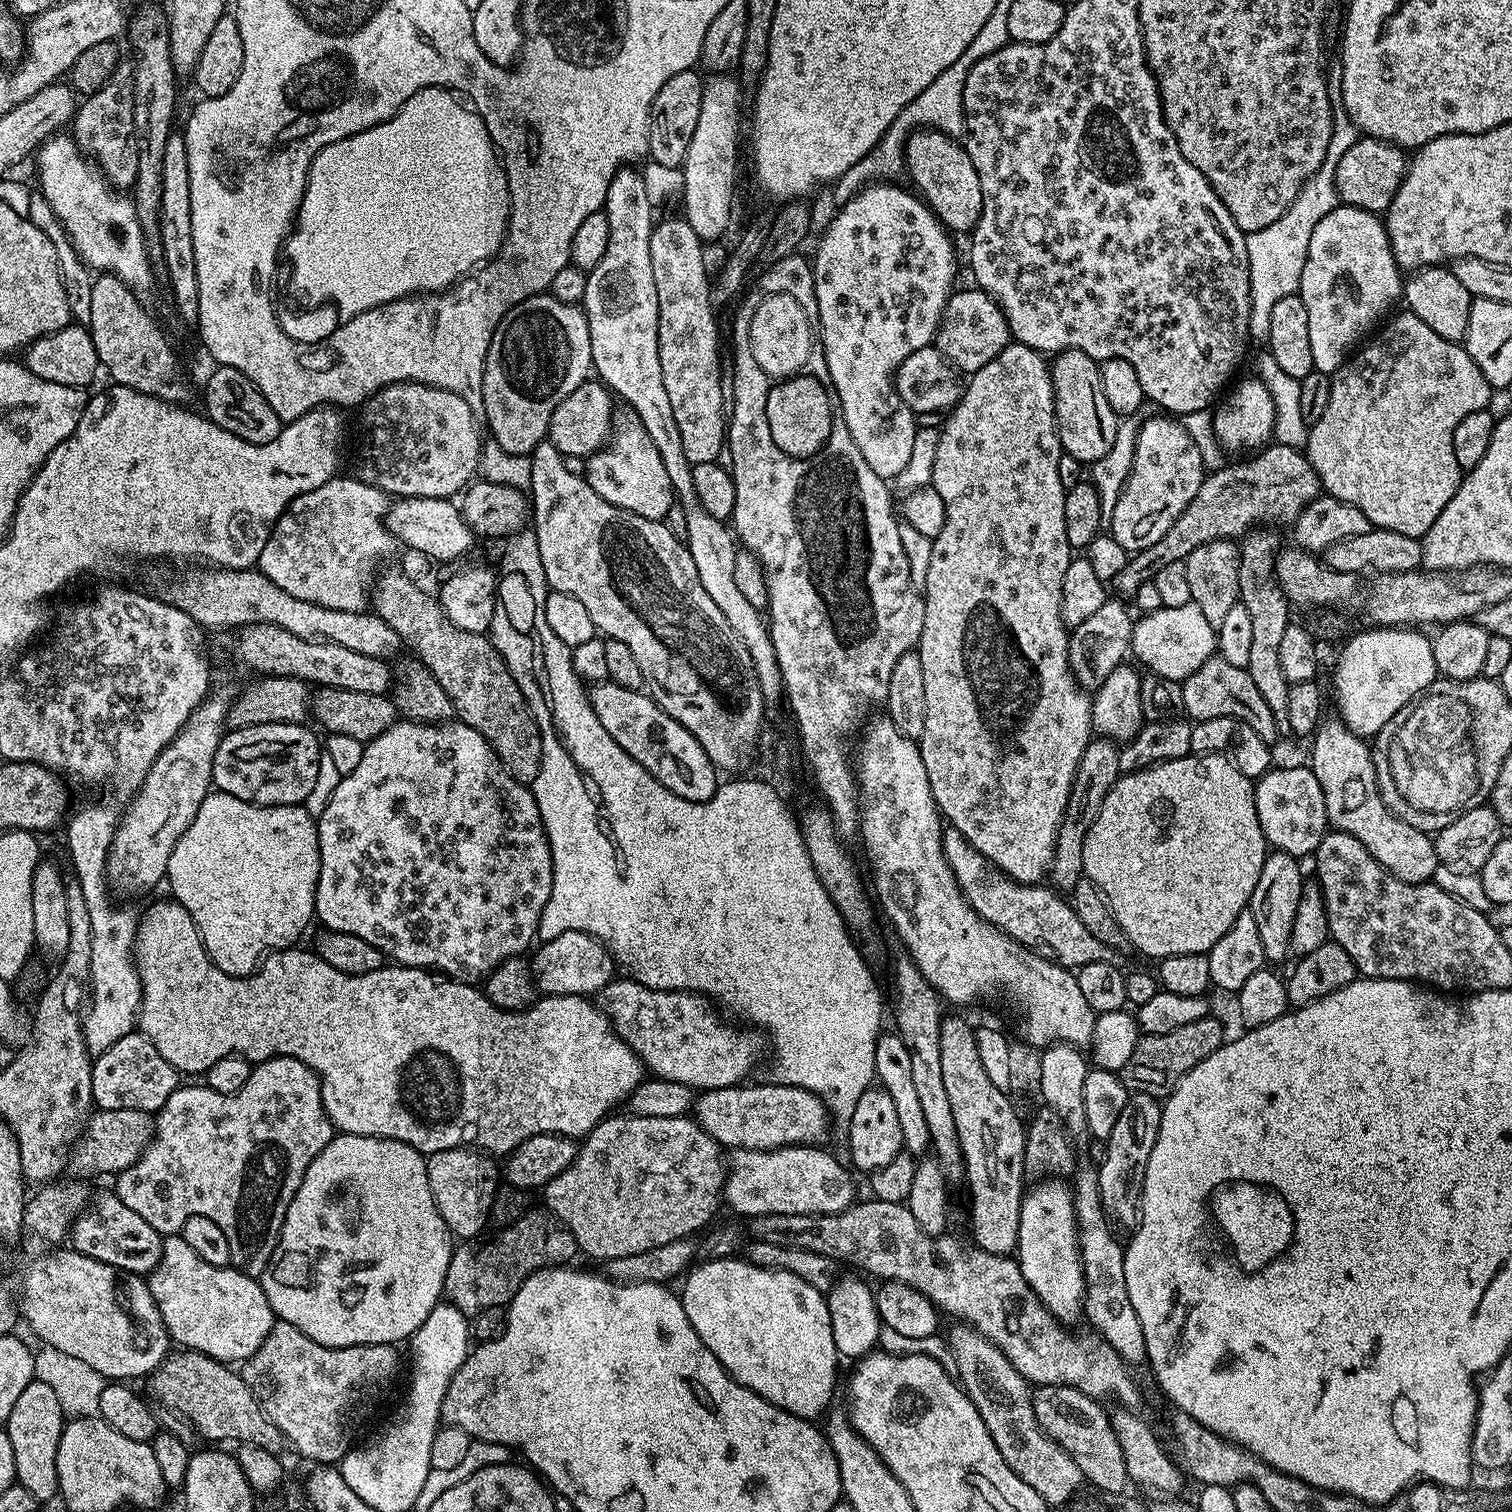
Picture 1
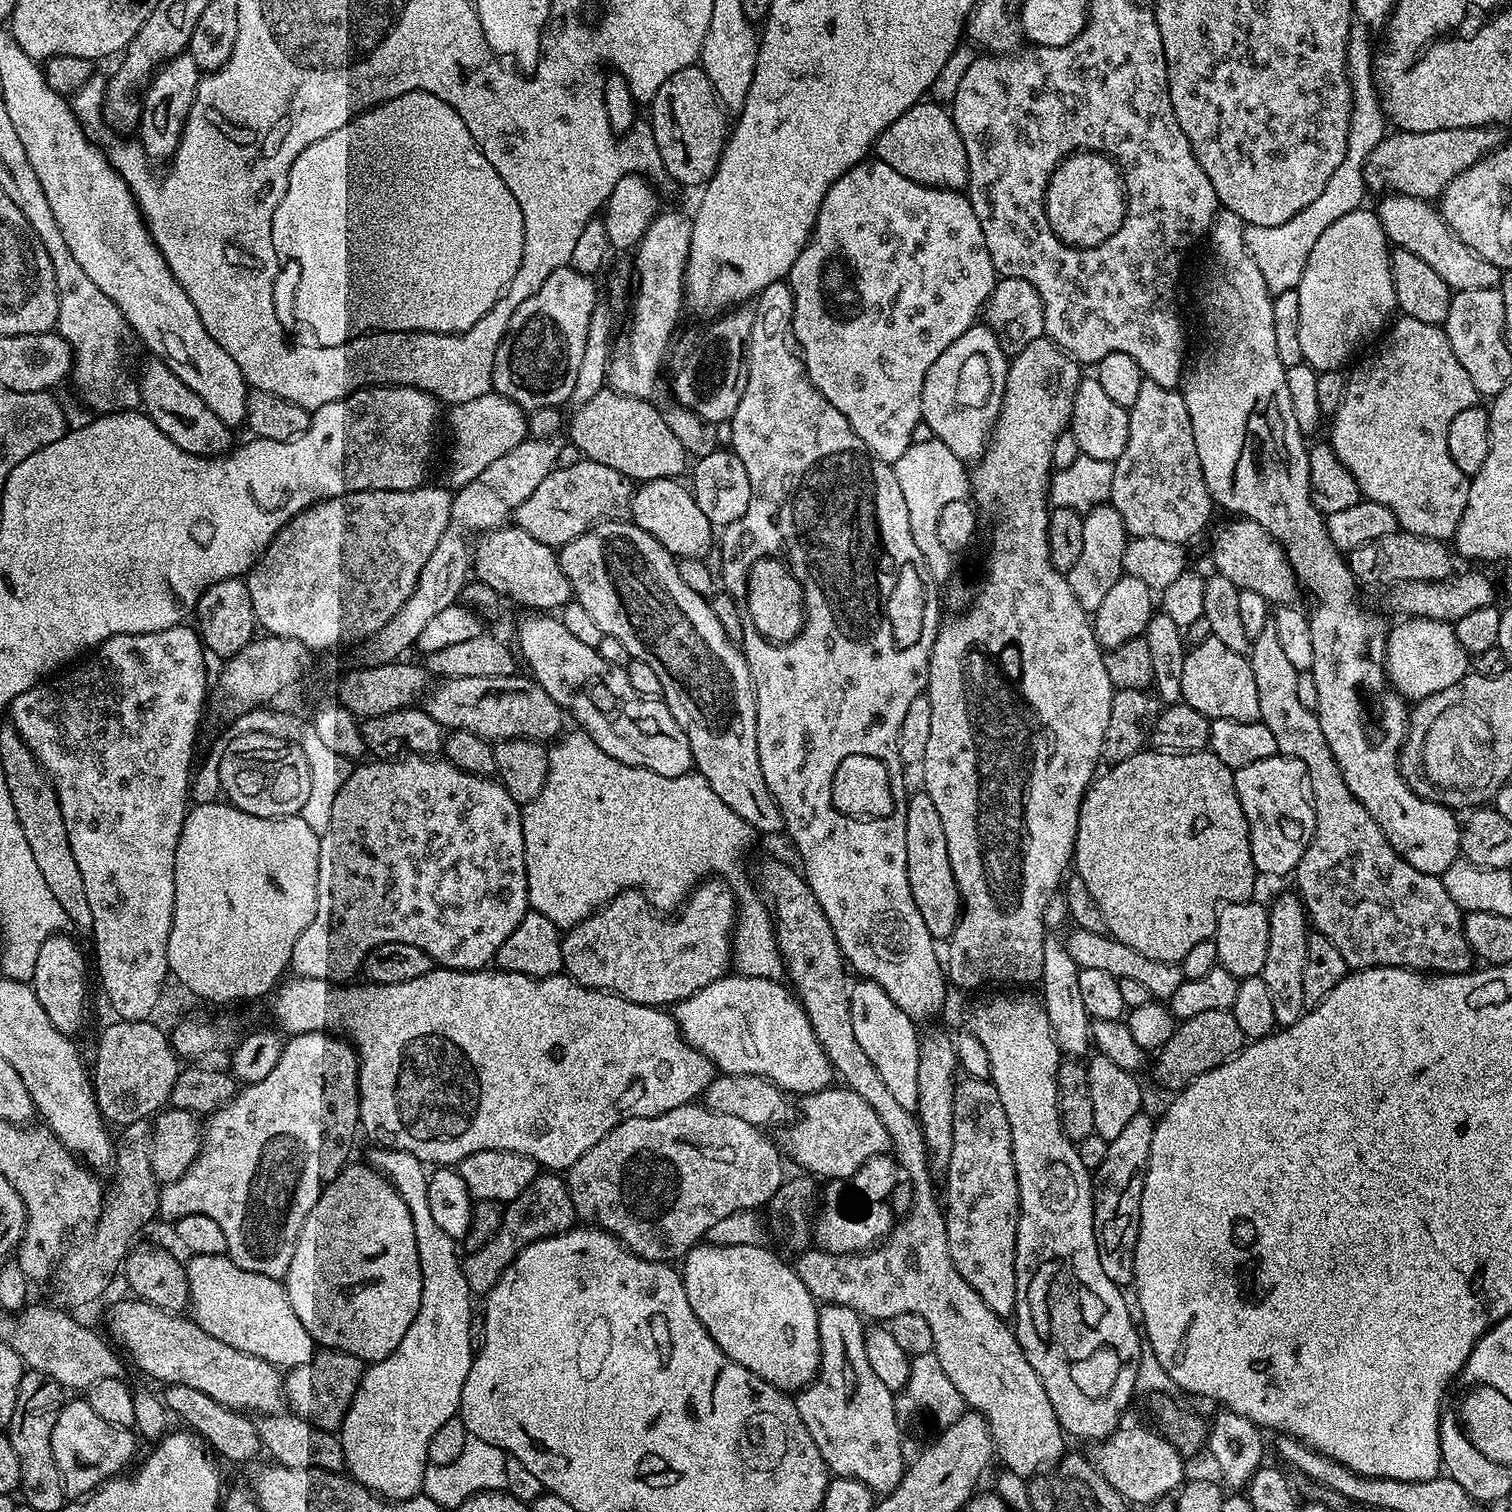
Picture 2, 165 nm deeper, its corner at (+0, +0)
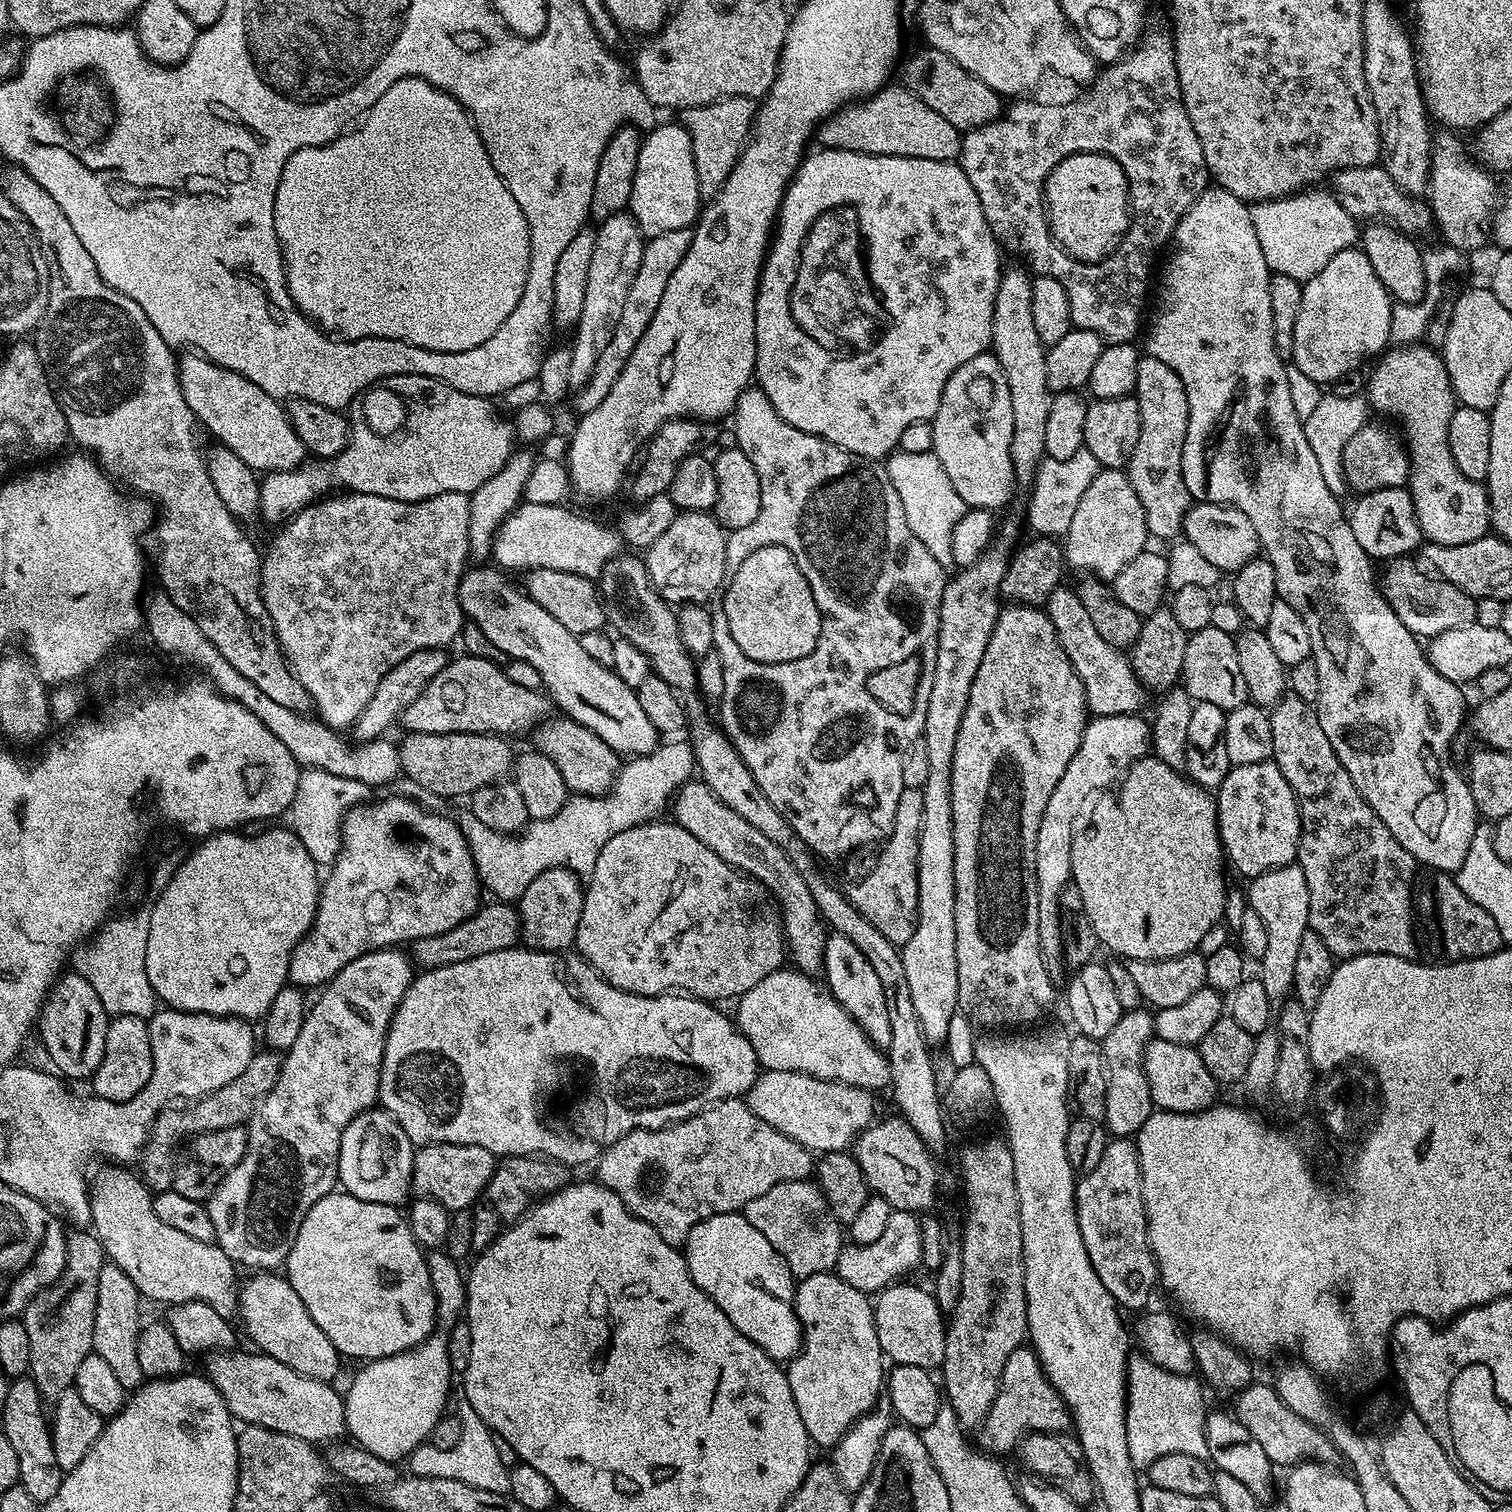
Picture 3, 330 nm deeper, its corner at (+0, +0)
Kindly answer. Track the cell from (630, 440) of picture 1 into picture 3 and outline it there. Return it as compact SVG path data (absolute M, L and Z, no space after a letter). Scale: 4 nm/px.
M681 511L647 550L643 561L656 592L673 606L701 604L721 591L729 571L725 529L708 512Z

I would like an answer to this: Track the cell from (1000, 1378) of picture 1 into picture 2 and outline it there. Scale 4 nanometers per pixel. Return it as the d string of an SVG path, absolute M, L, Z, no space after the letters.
M780 860L766 861L760 868L760 888L759 891L765 897L772 896L770 911L774 917L776 944L784 958L787 977L791 977L796 983L795 995L804 1008L804 1013L808 1015L808 1021L822 1050L832 1063L835 1075L839 1079L841 1076L844 1079L841 1081L856 1092L858 1098L863 1098L878 1114L878 1118L882 1118L882 1126L886 1126L891 1155L896 1157L901 1173L914 1190L912 1209L876 1247L868 1249L867 1252L840 1254L809 1246L795 1257L794 1267L798 1278L802 1278L802 1286L806 1286L806 1290L810 1290L812 1297L821 1305L850 1306L850 1310L854 1310L868 1322L890 1322L898 1314L918 1314L918 1318L922 1318L926 1326L930 1326L934 1351L938 1362L942 1362L942 1370L946 1370L946 1378L954 1382L958 1394L962 1394L965 1405L971 1411L980 1413L988 1424L995 1455L1004 1463L1003 1467L1025 1478L1039 1477L1055 1468L1066 1455L1064 1448L1066 1433L1054 1414L1050 1398L1046 1398L1046 1386L1042 1386L1042 1378L1038 1378L1038 1374L1034 1374L1034 1366L1026 1362L1026 1354L1018 1342L1015 1331L1009 1325L1008 1328L1004 1325L1007 1324L1005 1317L994 1314L994 1310L990 1310L990 1306L982 1302L982 1298L968 1285L966 1278L958 1274L950 1258L944 1210L938 1199L938 1192L936 1196L936 1190L932 1186L933 1173L930 1171L928 1148L924 1145L920 1122L913 1113L906 1111L893 1098L890 1089L882 1083L878 1070L874 1070L874 1062L866 1058L862 1046L858 1046L858 1038L854 1038L854 1022L850 1022L848 997L850 980L844 977L846 961L840 952L834 930L826 914L822 914L822 906L818 906L818 898L814 898L807 880L790 865L783 864Z

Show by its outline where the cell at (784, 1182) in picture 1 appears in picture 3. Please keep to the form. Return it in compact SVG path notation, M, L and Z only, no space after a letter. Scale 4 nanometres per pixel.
M893 1211L886 1231L879 1236L876 1242L869 1244L853 1244L840 1249L838 1262L835 1266L836 1275L842 1278L854 1290L865 1294L879 1294L890 1284L895 1284L907 1272L921 1267L922 1258L922 1230L917 1213Z

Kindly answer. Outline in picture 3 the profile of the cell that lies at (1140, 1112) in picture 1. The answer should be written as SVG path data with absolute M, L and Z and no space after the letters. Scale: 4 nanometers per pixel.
M1109 1139L1098 1166L1077 1179L1076 1213L1082 1242L1086 1242L1086 1254L1090 1254L1090 1266L1094 1266L1094 1274L1102 1278L1102 1286L1110 1290L1121 1309L1147 1309L1152 1291L1158 1288L1158 1273L1148 1245L1140 1155L1131 1139Z

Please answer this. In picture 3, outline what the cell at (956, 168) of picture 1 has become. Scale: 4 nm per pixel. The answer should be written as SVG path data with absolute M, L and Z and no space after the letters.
M903 86L883 87L874 95L851 104L828 117L818 129L818 140L826 148L841 148L871 156L905 156L927 160L955 161L960 155L962 133L942 114L930 110L913 92Z

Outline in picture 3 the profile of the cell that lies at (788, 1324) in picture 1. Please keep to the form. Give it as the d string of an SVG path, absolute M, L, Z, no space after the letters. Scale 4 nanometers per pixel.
M740 1212L714 1214L694 1230L682 1251L690 1278L771 1360L787 1362L800 1351L802 1329L796 1313L796 1284L790 1266Z

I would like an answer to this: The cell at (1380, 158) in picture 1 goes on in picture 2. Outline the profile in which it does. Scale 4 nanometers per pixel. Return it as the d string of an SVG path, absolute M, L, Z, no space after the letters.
M1496 126L1429 132L1393 131L1385 135L1384 140L1374 146L1374 150L1370 150L1370 158L1364 167L1367 191L1435 201L1444 195L1448 183L1458 178L1462 170L1470 170L1474 162L1504 143L1505 133L1500 132L1503 131Z

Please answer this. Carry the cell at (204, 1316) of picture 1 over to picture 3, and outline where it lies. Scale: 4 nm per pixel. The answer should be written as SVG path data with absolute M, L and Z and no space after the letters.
M264 1270L252 1274L248 1281L238 1288L238 1320L244 1323L244 1332L257 1344L263 1355L278 1358L278 1362L286 1362L290 1370L298 1370L298 1374L306 1374L306 1378L335 1381L340 1372L342 1357L336 1351L334 1342L318 1330L318 1322L310 1318L310 1310L302 1306L302 1298L298 1298L298 1290L290 1286L283 1275Z

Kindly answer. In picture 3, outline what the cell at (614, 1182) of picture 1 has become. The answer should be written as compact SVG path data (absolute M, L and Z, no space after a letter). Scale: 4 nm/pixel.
M740 1098L720 1100L717 1104L702 1109L690 1118L680 1120L677 1124L667 1124L665 1128L635 1128L627 1132L618 1142L614 1142L599 1157L599 1183L604 1184L642 1222L654 1226L666 1242L683 1246L688 1241L690 1230L714 1214L740 1212L758 1194L766 1194L770 1186L778 1182L806 1180L814 1172L814 1156L794 1138L786 1138L774 1126L762 1122L754 1110Z

